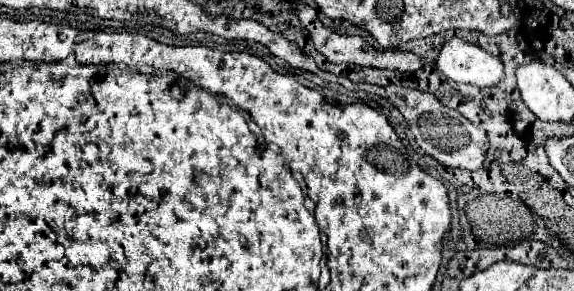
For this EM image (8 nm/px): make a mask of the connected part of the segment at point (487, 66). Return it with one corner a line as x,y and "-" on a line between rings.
456,35
442,45
434,69
456,83
478,87
492,87
504,77
504,67
498,57

